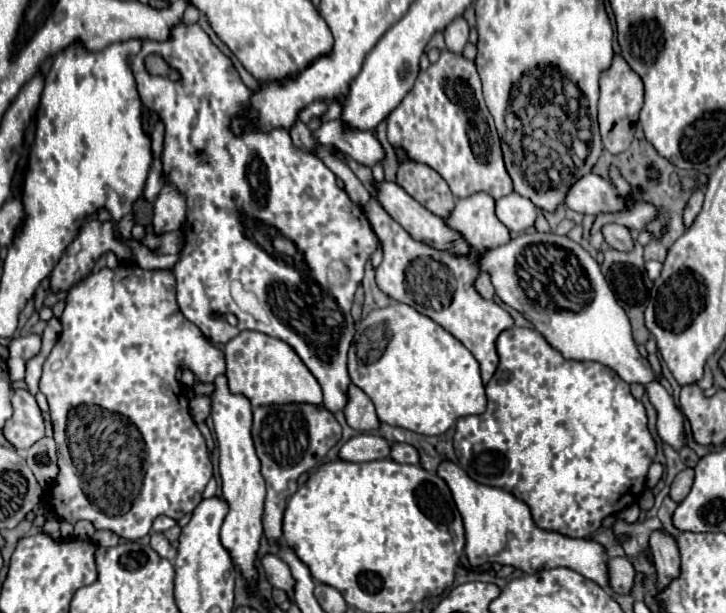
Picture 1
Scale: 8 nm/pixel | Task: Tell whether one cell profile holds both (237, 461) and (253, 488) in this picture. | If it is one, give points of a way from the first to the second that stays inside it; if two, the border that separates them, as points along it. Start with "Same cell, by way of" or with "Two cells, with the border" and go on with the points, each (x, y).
Same cell, by way of (251, 483)

